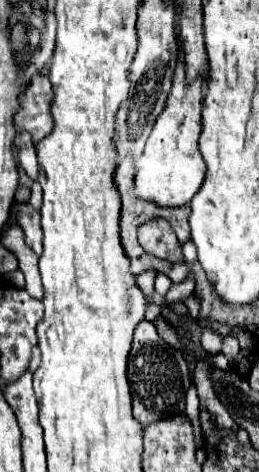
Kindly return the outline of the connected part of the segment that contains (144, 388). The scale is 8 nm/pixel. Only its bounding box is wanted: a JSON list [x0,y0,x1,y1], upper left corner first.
[127,320,191,426]

